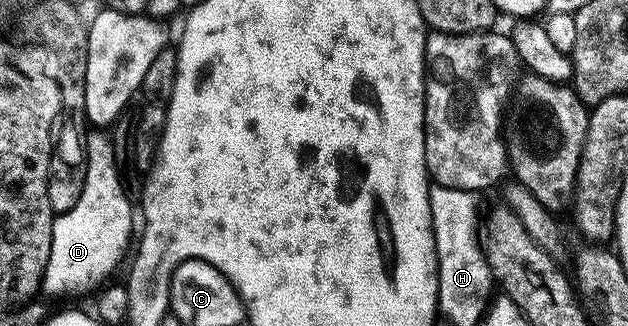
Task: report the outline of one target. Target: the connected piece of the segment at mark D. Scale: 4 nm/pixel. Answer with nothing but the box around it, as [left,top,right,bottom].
[41,136,136,297]

